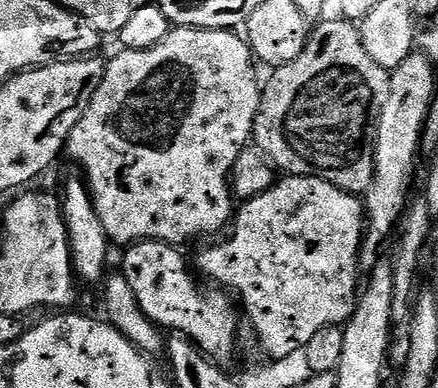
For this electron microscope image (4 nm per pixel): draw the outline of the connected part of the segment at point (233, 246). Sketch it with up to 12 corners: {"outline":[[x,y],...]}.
{"outline":[[315,176],[245,201],[197,271],[271,361],[345,325],[366,210]]}

